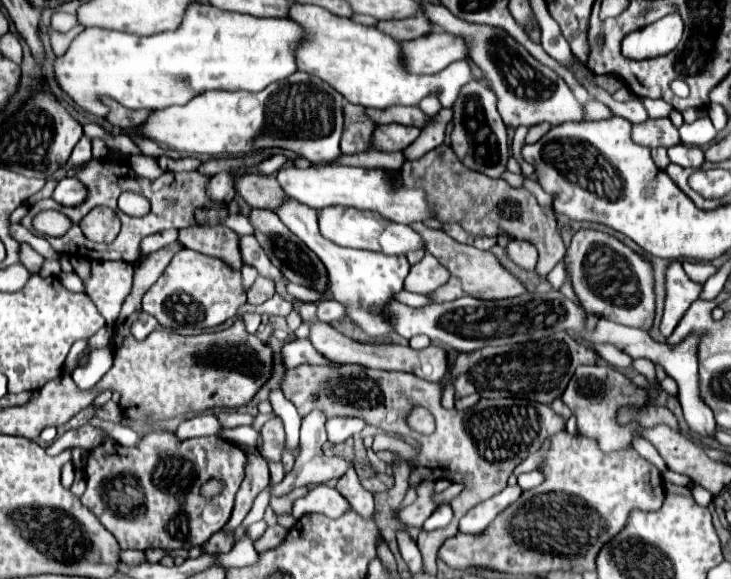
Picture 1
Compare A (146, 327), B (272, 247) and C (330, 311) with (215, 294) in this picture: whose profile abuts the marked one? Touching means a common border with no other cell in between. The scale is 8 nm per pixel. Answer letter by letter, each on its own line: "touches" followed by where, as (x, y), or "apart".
A: touches (153, 317)
B: apart
C: apart

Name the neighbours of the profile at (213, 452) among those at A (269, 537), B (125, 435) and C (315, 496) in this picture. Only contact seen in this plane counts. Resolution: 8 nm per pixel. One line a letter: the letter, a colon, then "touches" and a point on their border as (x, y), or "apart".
A: apart
B: touches (124, 445)
C: apart

